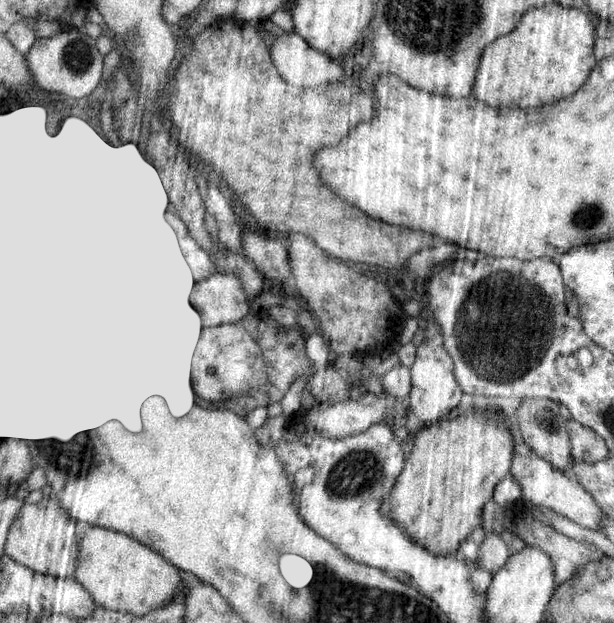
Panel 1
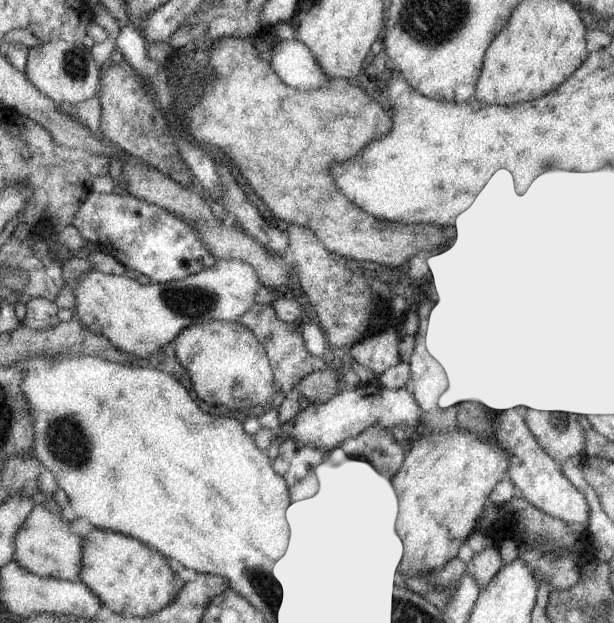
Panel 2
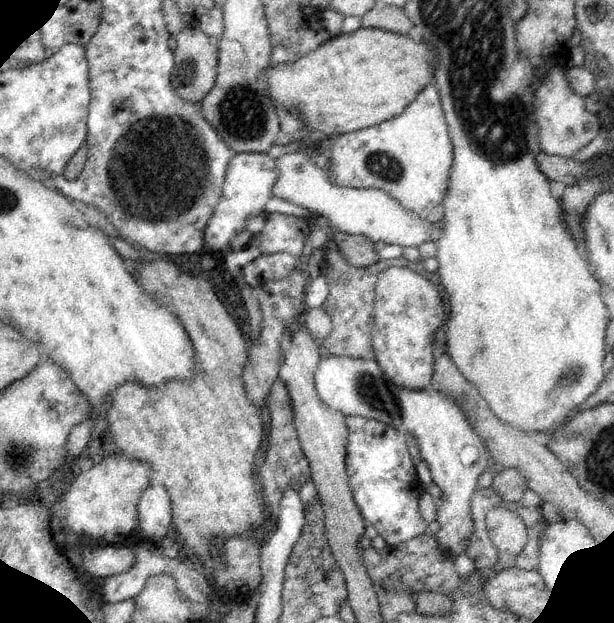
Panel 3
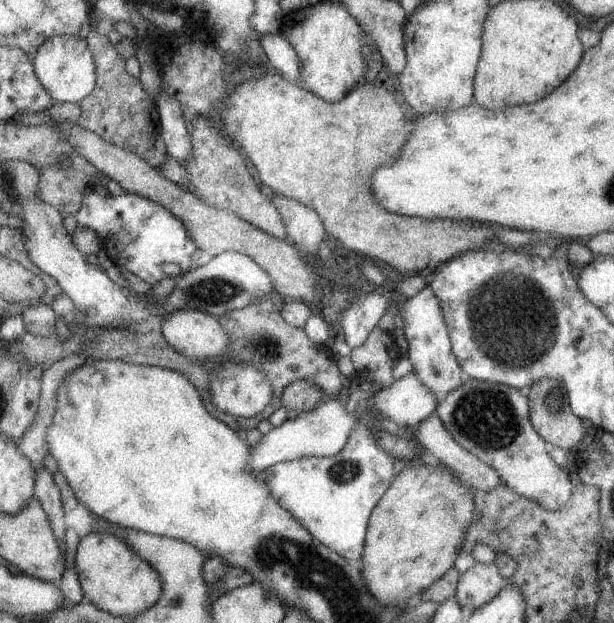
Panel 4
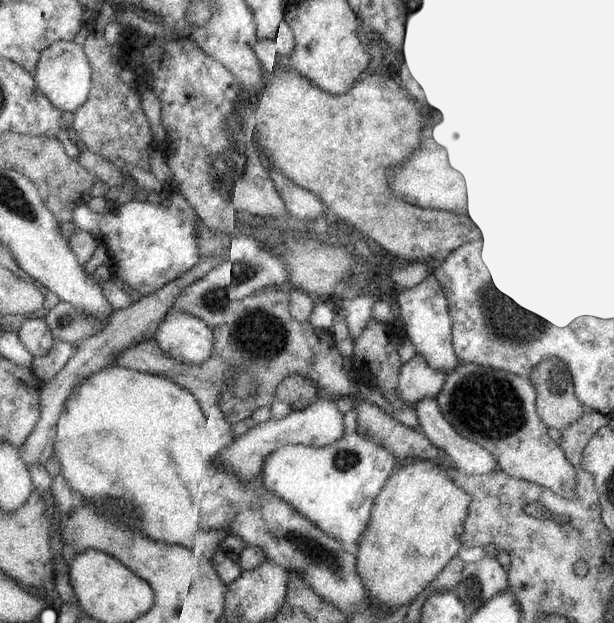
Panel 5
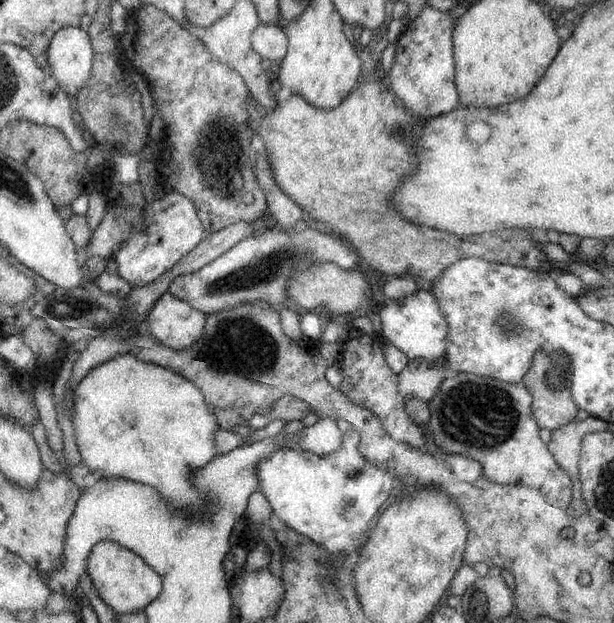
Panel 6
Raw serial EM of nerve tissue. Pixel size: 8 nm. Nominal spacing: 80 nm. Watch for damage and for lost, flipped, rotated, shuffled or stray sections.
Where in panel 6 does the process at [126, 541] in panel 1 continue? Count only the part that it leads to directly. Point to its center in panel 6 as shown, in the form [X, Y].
[126, 581]

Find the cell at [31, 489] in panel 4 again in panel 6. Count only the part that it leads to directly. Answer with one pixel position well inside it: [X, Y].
[12, 447]

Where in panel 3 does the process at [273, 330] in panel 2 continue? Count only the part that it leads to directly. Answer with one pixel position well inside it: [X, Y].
[349, 304]

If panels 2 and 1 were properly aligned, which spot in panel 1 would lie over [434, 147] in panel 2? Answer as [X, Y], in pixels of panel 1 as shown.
[432, 146]

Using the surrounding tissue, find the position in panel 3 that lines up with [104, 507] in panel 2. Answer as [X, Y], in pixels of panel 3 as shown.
[589, 299]

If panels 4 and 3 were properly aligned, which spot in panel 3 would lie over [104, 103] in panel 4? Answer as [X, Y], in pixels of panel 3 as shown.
[321, 602]

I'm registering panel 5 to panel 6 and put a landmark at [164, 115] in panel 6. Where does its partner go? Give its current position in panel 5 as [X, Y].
[161, 123]

